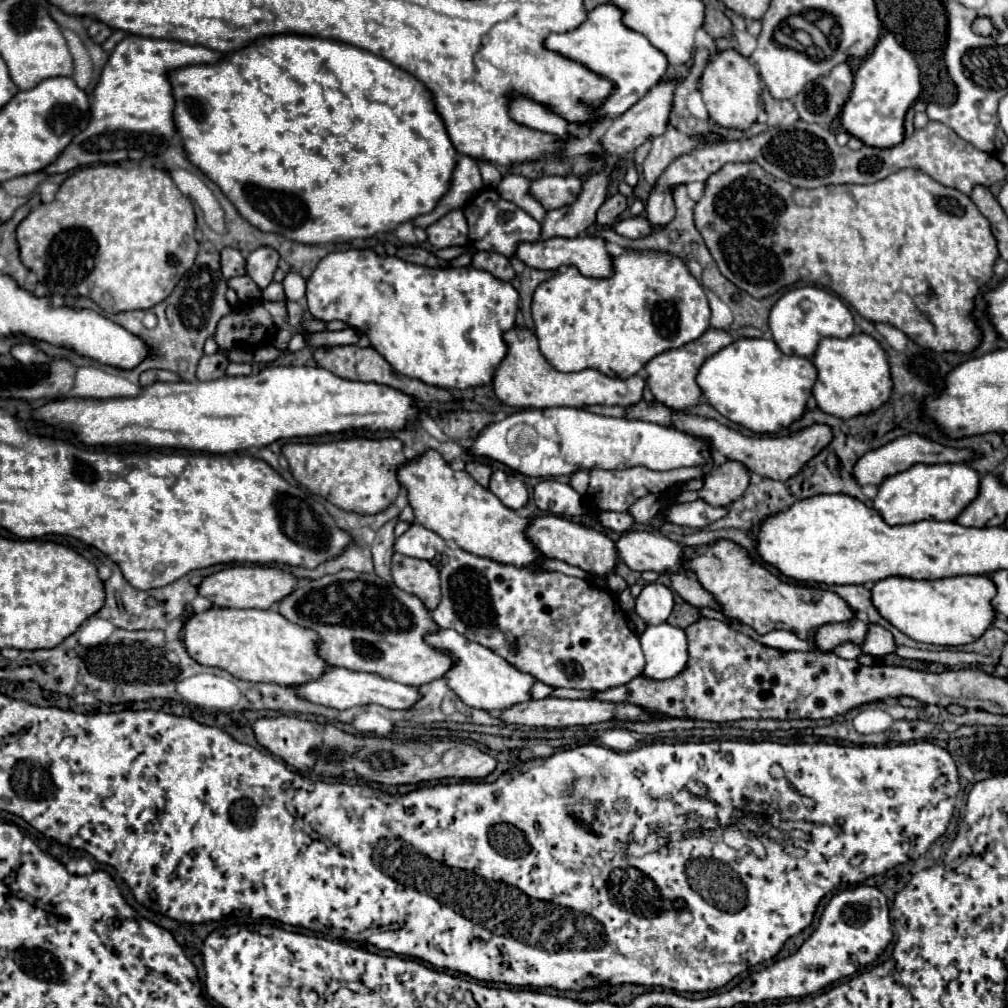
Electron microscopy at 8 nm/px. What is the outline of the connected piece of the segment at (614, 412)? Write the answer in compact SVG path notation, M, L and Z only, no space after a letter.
M583 406L583 408L593 412L593 414L601 414L601 416L615 416L615 418L619 418L623 414L623 410L619 406Z

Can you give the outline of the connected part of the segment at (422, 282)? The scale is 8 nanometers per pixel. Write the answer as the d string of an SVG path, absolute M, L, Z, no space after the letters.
M345 250L345 252L331 252L327 254L315 268L313 276L307 280L307 308L311 312L313 318L317 320L341 320L345 322L349 328L365 332L369 336L371 346L391 364L391 368L403 376L409 378L417 378L425 384L431 386L439 386L439 388L475 388L475 386L483 386L489 384L495 368L499 366L499 362L505 358L507 354L507 346L503 342L503 330L511 330L515 326L515 312L519 306L519 294L517 290L503 280L497 280L495 276L491 276L489 272L477 270L473 266L465 266L465 268L425 268L419 264L411 264L401 260L399 256L389 256L389 254L377 254L373 250Z

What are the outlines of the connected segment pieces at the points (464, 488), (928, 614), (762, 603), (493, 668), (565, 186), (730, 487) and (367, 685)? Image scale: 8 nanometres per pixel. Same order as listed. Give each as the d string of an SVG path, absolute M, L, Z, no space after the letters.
M429 450L417 460L411 460L399 470L399 482L407 490L417 522L439 534L443 540L453 540L459 548L499 564L543 570L539 560L545 556L541 556L541 552L529 544L529 536L525 536L525 524L529 524L529 518L505 508L493 492L479 486L467 472L453 470L439 452Z
M889 576L875 582L871 600L877 612L909 638L935 646L961 646L977 640L993 620L991 598L995 584L989 576L949 576L939 580L913 580Z
M719 540L713 546L707 546L703 556L697 554L693 548L683 548L683 550L685 550L685 558L689 558L685 562L685 568L695 572L701 586L717 598L717 602L723 606L723 614L729 618L741 620L743 624L751 626L757 634L767 634L771 630L789 630L797 634L801 640L807 640L809 636L813 636L813 628L821 628L821 624L835 624L835 622L845 622L853 618L851 606L845 604L845 600L841 600L841 596L837 596L835 592L783 582L777 576L773 576L765 566L761 566L759 562L753 562L743 548L739 548L737 544L729 540Z
M439 630L437 634L429 634L425 640L435 648L443 648L443 650L451 652L451 656L455 658L455 666L447 672L445 678L447 678L451 690L467 706L487 710L487 712L493 712L493 710L501 712L505 708L511 708L513 704L521 704L521 702L533 698L531 688L537 682L537 678L513 668L505 658L497 656L493 650L467 640L465 636L461 636L455 630Z
M541 176L531 180L531 196L545 208L555 210L571 204L581 190L579 176Z
M725 460L703 478L705 484L697 494L711 506L729 506L731 502L741 498L741 494L749 486L749 480L751 478L745 464Z
M329 668L319 680L295 686L295 690L305 700L311 700L321 706L337 708L337 710L347 710L353 706L367 706L367 704L379 704L389 710L409 710L421 698L419 688L413 688L395 680L385 680L383 676L373 676L367 672L353 672L347 668Z

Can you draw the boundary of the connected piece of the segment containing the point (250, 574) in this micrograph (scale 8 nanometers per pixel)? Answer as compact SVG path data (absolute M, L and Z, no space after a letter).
M231 566L223 568L217 574L211 574L203 580L199 586L199 594L209 598L215 606L227 606L227 608L259 608L269 610L271 606L279 604L293 588L297 588L299 578L293 572L285 572L281 568L273 566Z

